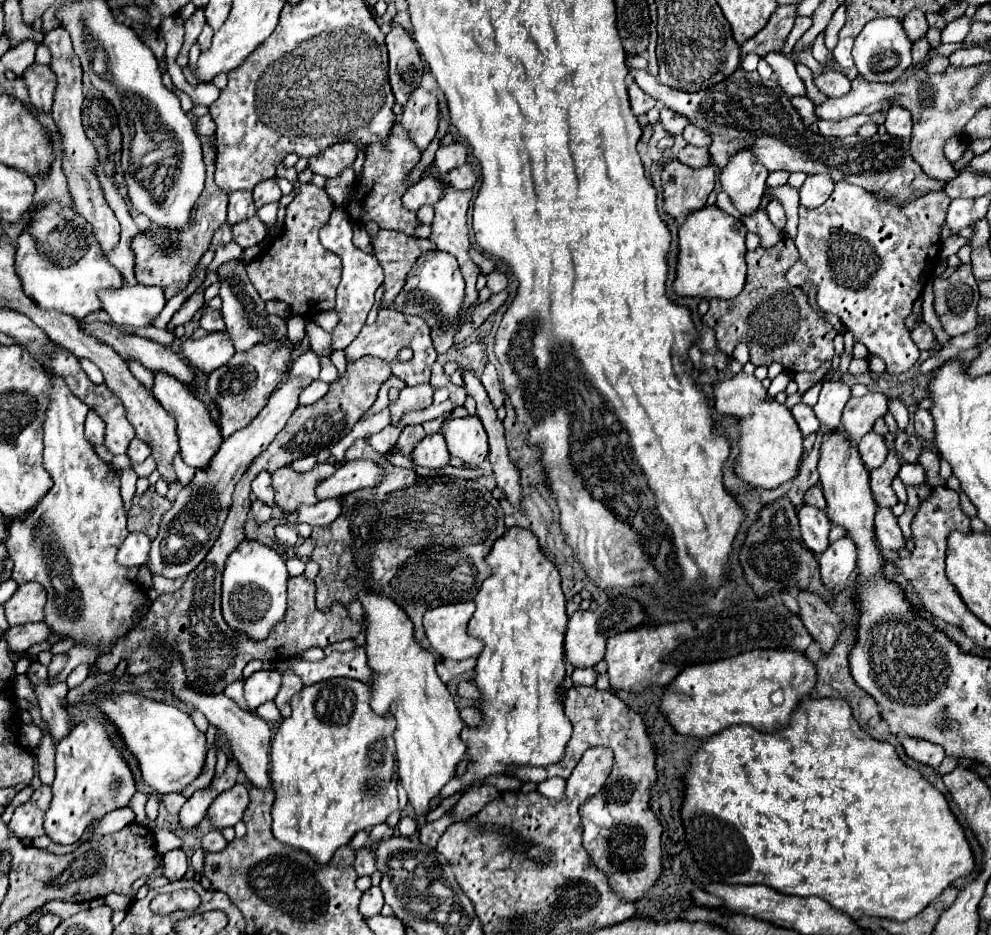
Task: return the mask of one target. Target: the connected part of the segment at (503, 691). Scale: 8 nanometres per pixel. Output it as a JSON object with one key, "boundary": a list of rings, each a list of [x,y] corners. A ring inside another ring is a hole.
{"boundary":[[[510,529],[500,537],[488,555],[492,577],[486,579],[478,591],[474,603],[476,611],[468,623],[468,635],[484,643],[478,655],[474,683],[480,691],[476,707],[482,713],[478,727],[466,727],[460,737],[468,747],[468,769],[462,777],[454,777],[442,789],[442,797],[454,795],[460,789],[468,789],[476,781],[484,781],[490,775],[502,775],[508,767],[518,765],[552,765],[564,757],[566,743],[572,735],[572,723],[564,715],[564,627],[568,623],[564,593],[560,589],[560,573],[552,561],[542,553],[536,537],[524,529]]]}

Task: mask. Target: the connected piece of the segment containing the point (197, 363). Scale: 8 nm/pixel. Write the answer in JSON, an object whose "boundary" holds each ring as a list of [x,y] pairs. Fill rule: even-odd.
{"boundary":[[[216,331],[202,339],[188,339],[182,349],[188,361],[204,373],[226,365],[228,359],[236,353],[226,331]]]}

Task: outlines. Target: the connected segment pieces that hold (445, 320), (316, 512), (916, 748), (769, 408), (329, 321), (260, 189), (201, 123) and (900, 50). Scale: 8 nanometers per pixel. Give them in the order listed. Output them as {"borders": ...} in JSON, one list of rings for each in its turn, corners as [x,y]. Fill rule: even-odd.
{"borders":[[[[432,251],[432,255],[422,255],[418,263],[410,269],[406,283],[394,299],[390,309],[396,309],[406,315],[418,315],[430,327],[432,343],[438,355],[454,347],[454,337],[460,331],[460,311],[464,307],[464,277],[458,269],[458,263],[452,255],[442,251]]],[[[342,497],[318,501],[312,507],[300,507],[296,513],[296,521],[308,523],[312,527],[326,527],[342,513]]],[[[906,737],[906,739],[902,739],[902,745],[904,745],[904,751],[906,751],[908,757],[916,759],[918,763],[930,765],[934,769],[938,769],[938,765],[944,759],[944,749],[936,747],[934,743],[928,743],[928,741]]],[[[741,372],[732,375],[730,379],[716,383],[714,395],[716,395],[714,407],[722,415],[739,419],[740,455],[734,463],[734,473],[744,483],[750,483],[754,487],[764,487],[764,489],[776,489],[784,481],[798,475],[798,461],[802,459],[802,435],[798,429],[798,423],[782,403],[778,403],[768,395],[767,390],[753,374]]],[[[322,311],[320,315],[316,315],[316,317],[312,317],[312,321],[316,323],[316,325],[320,325],[324,331],[332,331],[336,325],[338,325],[338,315],[336,315],[336,311]]],[[[266,179],[266,181],[262,181],[252,193],[254,193],[254,205],[256,205],[256,209],[260,209],[260,207],[266,205],[266,203],[276,203],[276,201],[280,201],[280,197],[282,197],[280,187],[276,185],[276,179]]],[[[204,115],[204,117],[200,117],[196,121],[196,129],[198,129],[200,135],[204,135],[204,137],[210,139],[216,133],[216,123],[214,123],[214,119],[210,115]]],[[[880,17],[880,19],[872,19],[870,23],[866,23],[862,33],[856,37],[852,55],[864,79],[878,81],[878,83],[894,83],[912,65],[910,49],[912,49],[912,41],[908,39],[904,31],[902,21],[892,19],[892,17]]]]}

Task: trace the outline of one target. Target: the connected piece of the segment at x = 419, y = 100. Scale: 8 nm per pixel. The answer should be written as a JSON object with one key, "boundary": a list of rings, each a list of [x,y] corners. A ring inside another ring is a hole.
{"boundary":[[[418,87],[410,95],[408,103],[404,105],[404,113],[402,113],[400,123],[412,135],[416,145],[424,151],[436,135],[438,119],[440,117],[438,117],[438,99],[436,99],[436,95],[424,91],[422,87]]]}

